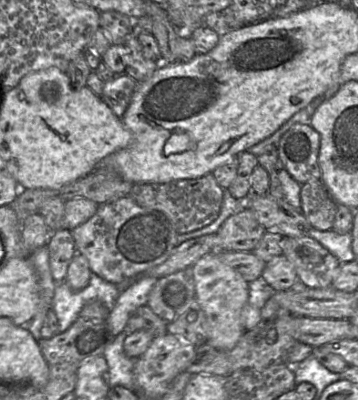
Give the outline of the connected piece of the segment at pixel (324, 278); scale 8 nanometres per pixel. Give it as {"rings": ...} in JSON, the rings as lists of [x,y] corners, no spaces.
{"rings":[[[309,236],[283,237],[281,248],[295,267],[299,282],[309,288],[332,287],[342,263],[318,241]]]}

